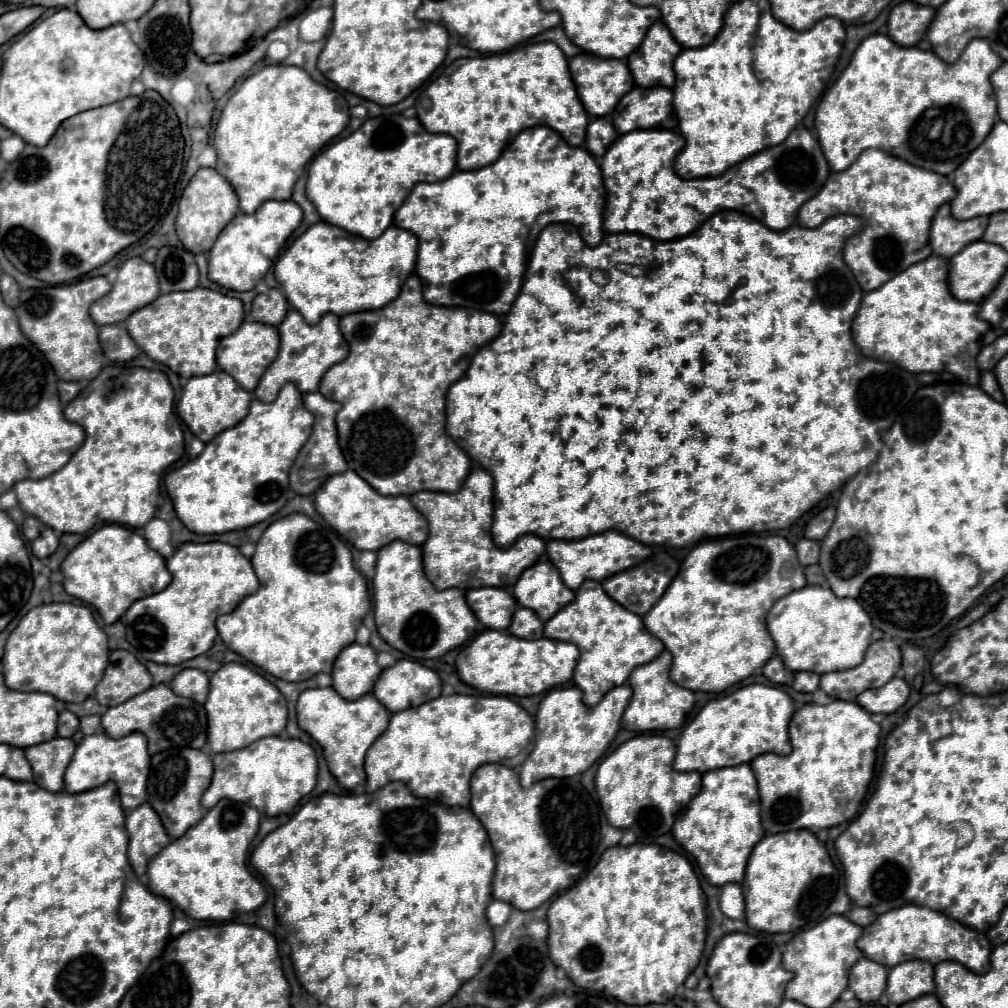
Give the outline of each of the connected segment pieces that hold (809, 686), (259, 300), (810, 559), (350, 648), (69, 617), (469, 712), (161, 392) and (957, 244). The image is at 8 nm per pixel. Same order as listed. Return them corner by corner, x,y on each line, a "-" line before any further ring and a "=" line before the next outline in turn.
809,671
795,673
795,683
793,683
795,691
813,693
817,687
819,687
819,675
817,673
809,673
=
269,289
253,299
251,315
255,321
265,325
279,325
289,311
289,303
279,289
=
801,539
795,545
797,557
801,565
813,565
819,559
819,541
809,541
809,539
=
347,645
333,665
335,691
339,691
343,699
359,699
367,695
381,673
381,667
375,659
377,653
371,645
=
79,603
39,605
31,609
9,635
1,663
3,663
5,683
15,691
41,691
55,695
55,699
63,703
83,703
87,697
93,695
95,685
103,677
103,671
109,663
107,635
99,629
91,609
85,605
=
441,695
433,701
427,701
419,707
411,707
391,715
387,731
369,747
365,757
365,789
373,793
391,781
403,781
413,795
435,799
443,805
469,807
469,779
473,771
483,763
501,763
515,767
531,753
535,735
533,735
533,717
519,707
515,701
503,695
=
119,365
105,367
63,411
67,421
85,429
85,443
71,461
53,475
37,481
23,479
15,483
13,491
19,499
19,507
59,533
87,533
97,521
121,523
135,529
143,527
155,517
163,471
183,455
183,431
173,401
175,391
167,375
161,371
=
941,205
933,217
929,243
935,255
951,259
965,245
979,241
987,227
987,217
975,217
967,221
957,221
951,217
949,205

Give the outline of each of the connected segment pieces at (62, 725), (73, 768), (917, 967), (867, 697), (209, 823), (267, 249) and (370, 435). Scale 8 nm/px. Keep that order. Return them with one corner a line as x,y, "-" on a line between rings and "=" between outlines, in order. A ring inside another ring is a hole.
61,711
59,713
59,737
73,737
73,733
79,729
79,719
71,711
=
105,733
87,735
77,745
75,755
65,771
65,791
67,793
83,793
83,791
95,789
107,781
113,781
119,787
123,809
131,811
145,803
149,761
151,759
147,753
147,737
143,733
131,733
121,739
111,739
=
905,961
889,969
885,995
891,1003
903,1005
933,989
933,965
927,961
=
893,677
879,689
867,689
857,697
857,703
869,713
895,713
901,705
905,705
909,697
909,685
=
221,799
213,809
207,811
207,815
195,827
191,827
183,837
169,843
159,855
155,855
155,859
151,859
147,867
149,889
155,895
173,901
185,915
201,921
231,921
239,913
249,913
259,909
265,903
267,893
263,885
245,867
247,849
259,829
259,819
261,815
255,807
=
265,201
255,213
237,213
231,223
219,233
213,249
209,251
209,275
211,281
233,291
251,291
259,279
265,277
267,269
279,255
281,245
299,227
303,219
301,207
287,201
=
413,273
401,287
401,293
397,299
393,299
391,303
387,303
381,309
375,311
361,311
361,313
351,313
341,317
339,321
341,333
349,343
349,357
337,365
333,365
321,379
319,385
319,393
325,395
327,399
333,399
337,403
341,403
341,411
337,413
337,431
339,431
339,447
343,451
343,457
347,459
349,469
353,469
361,479
365,479
375,491
379,491
381,495
413,495
417,491
445,491
445,493
453,493
457,491
469,469
471,469
471,461
467,457
467,453
455,445
455,441
451,437
445,435
443,427
445,427
445,395
447,389
451,387
451,383
455,383
469,367
473,355
479,351
479,347
475,347
475,341
481,341
481,347
487,345
491,339
495,339
501,331
499,327
499,319
491,313
473,313
465,307
437,307
437,305
429,305
423,301
423,293
421,293
421,279

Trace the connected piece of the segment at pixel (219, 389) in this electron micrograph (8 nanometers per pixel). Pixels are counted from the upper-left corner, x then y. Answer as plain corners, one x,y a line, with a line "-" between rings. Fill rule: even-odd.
213,371
209,375
189,379
189,383
183,387
183,395
177,403
177,413
189,425
189,429
203,443
207,443
221,431
231,429
239,421
243,421
245,415
249,413
249,403
251,403
251,395
247,391
243,391
235,383
235,379
231,379
231,375
227,375
225,371

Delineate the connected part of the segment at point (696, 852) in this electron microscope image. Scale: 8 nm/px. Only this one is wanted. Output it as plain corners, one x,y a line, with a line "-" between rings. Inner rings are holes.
749,763
705,773
699,795
691,799
683,815
675,821
673,837
695,857
701,873
711,885
721,887
725,883
741,883
747,859
755,843
763,837
757,779

